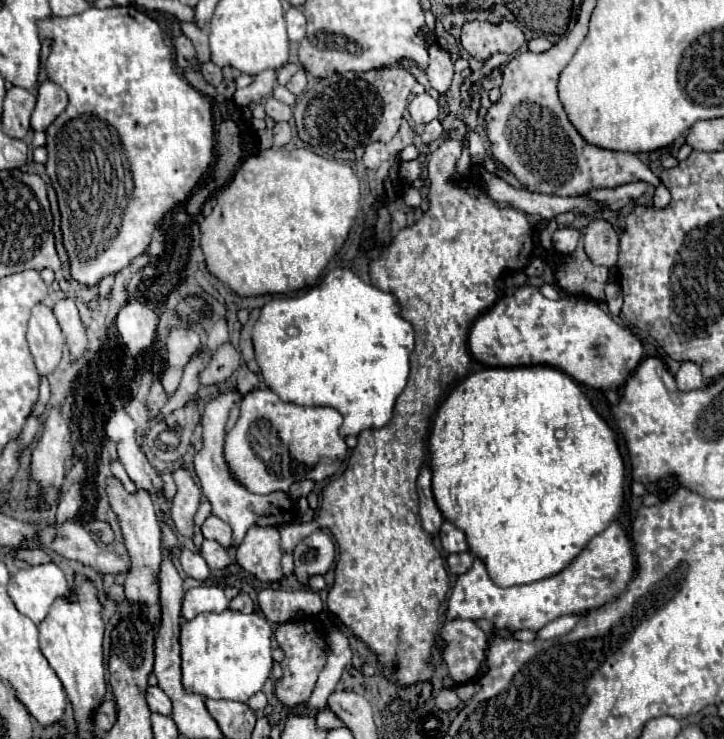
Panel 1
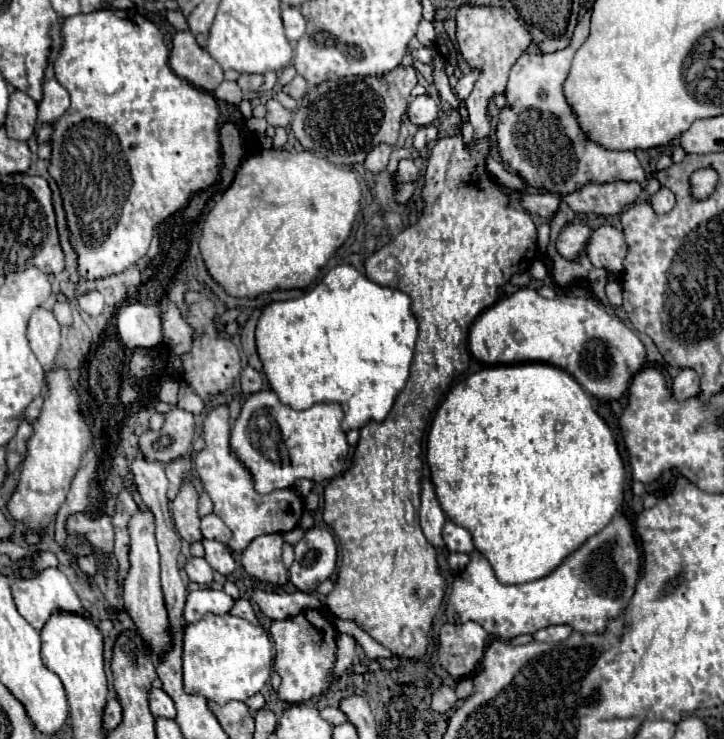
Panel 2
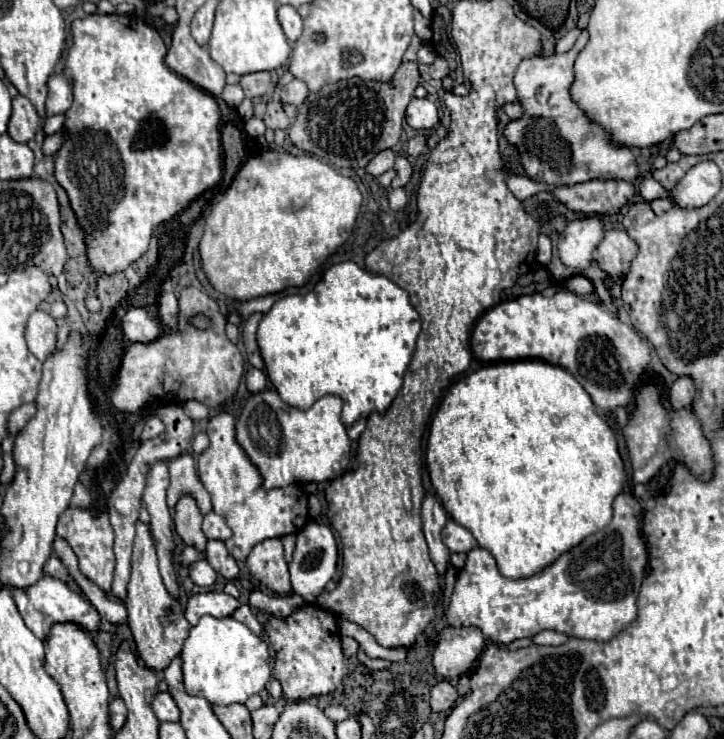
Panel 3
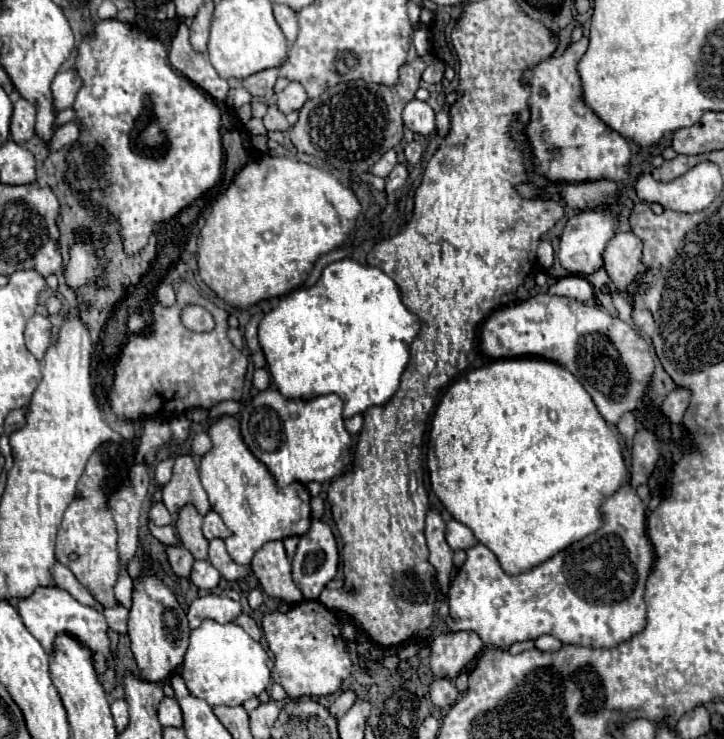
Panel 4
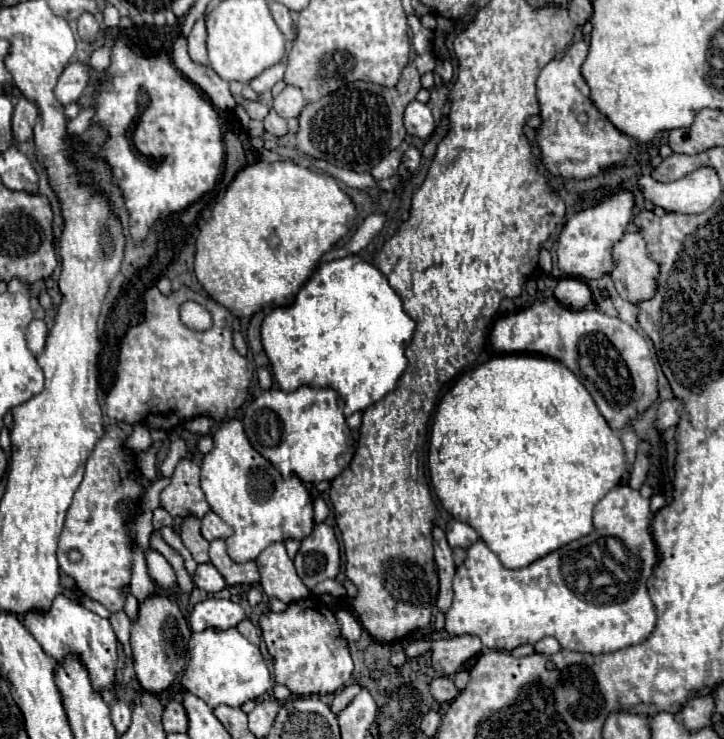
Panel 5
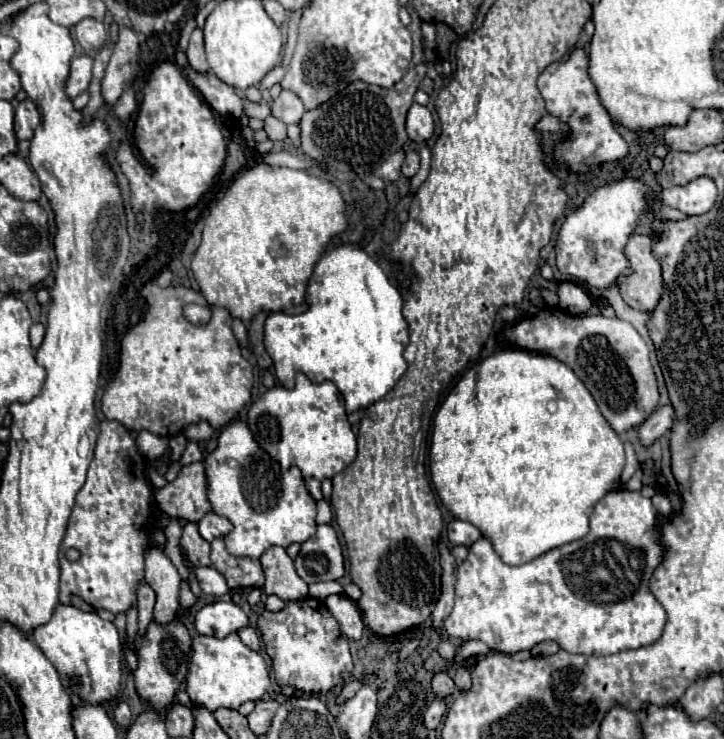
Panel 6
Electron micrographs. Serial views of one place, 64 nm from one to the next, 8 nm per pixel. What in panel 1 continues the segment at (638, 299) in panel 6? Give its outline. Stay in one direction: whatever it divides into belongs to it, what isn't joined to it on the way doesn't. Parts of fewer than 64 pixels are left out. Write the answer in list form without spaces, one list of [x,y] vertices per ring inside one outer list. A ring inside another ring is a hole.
[[[594,220],[584,232],[584,246],[590,260],[598,266],[616,266],[618,262],[618,234],[608,220]]]

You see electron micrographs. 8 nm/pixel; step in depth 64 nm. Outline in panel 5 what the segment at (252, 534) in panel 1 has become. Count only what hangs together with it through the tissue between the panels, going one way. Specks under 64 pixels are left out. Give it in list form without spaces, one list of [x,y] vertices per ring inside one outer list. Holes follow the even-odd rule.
[[[270,544],[256,558],[256,566],[260,572],[260,586],[268,598],[278,598],[286,604],[308,598],[308,588],[304,588],[298,578],[284,544]]]

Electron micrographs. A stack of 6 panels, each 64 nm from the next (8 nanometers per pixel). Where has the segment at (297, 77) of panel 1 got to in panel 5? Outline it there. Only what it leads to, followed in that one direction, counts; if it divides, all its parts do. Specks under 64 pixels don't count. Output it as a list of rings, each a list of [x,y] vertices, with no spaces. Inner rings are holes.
[[[286,86],[286,88],[274,98],[274,108],[276,108],[276,112],[280,112],[280,116],[284,116],[286,120],[288,120],[288,118],[294,118],[294,116],[300,116],[304,104],[306,104],[306,100],[304,100],[304,96],[302,96],[302,90],[296,88],[296,86]]]

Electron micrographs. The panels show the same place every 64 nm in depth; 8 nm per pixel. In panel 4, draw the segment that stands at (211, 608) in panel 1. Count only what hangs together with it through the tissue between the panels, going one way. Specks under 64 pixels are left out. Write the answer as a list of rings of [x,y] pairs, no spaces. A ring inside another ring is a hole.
[[[206,594],[190,602],[188,608],[188,622],[190,628],[198,628],[200,620],[210,618],[210,620],[236,620],[236,616],[242,612],[240,602],[228,598],[228,596],[218,596],[218,594]]]

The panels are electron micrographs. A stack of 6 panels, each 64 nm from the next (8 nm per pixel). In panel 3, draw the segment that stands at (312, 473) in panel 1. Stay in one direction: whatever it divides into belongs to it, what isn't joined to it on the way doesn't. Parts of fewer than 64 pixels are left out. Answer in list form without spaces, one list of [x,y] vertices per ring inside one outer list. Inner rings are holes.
[[[276,390],[252,394],[236,420],[236,442],[262,476],[266,490],[294,482],[326,482],[344,474],[350,458],[350,438],[340,420],[342,400],[324,396],[308,410],[284,404]]]

